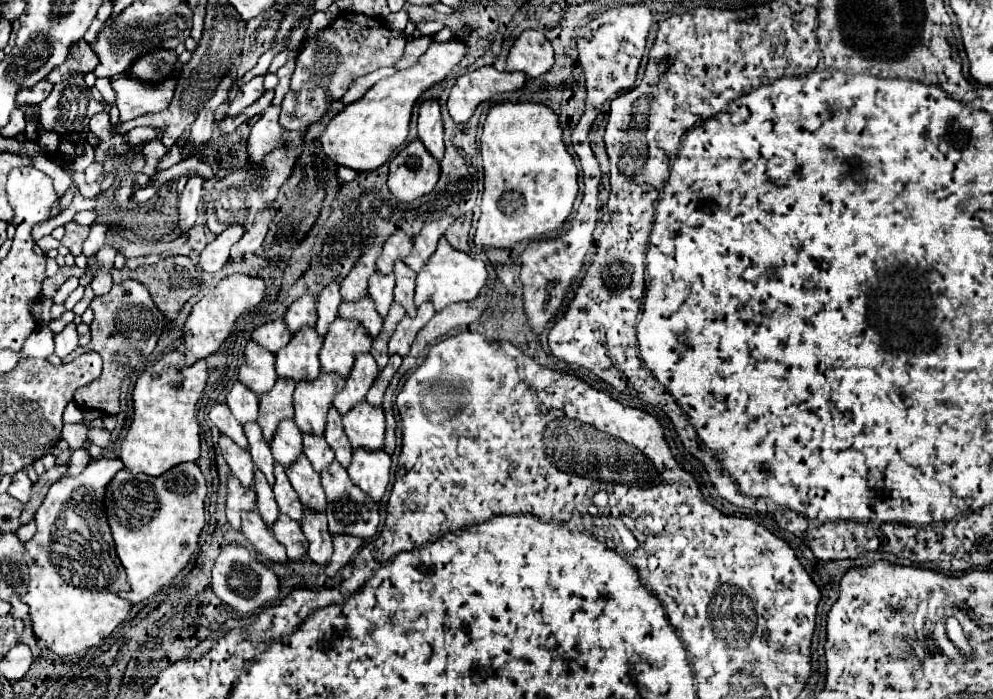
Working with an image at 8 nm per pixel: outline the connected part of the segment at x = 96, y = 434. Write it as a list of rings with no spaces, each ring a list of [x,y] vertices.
[[[91,427],[87,433],[87,441],[93,445],[99,445],[99,447],[107,447],[109,439],[111,439],[111,433],[107,429],[93,429]]]

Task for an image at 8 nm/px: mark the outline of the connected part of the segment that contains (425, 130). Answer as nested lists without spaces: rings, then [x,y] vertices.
[[[427,99],[421,103],[419,109],[419,139],[427,147],[427,151],[443,159],[445,147],[443,147],[443,121],[441,121],[441,111],[439,111],[439,101],[437,99]]]

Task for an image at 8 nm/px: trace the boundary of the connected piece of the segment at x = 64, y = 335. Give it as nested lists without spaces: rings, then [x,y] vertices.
[[[71,323],[59,335],[55,335],[55,355],[63,359],[75,349],[77,349],[77,331],[75,325]]]

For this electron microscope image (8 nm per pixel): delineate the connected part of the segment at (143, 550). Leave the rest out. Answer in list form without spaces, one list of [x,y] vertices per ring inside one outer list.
[[[197,463],[175,465],[163,477],[135,477],[121,469],[105,487],[105,515],[115,539],[115,551],[127,571],[131,591],[125,599],[139,603],[149,599],[189,563],[205,525],[205,477]]]

